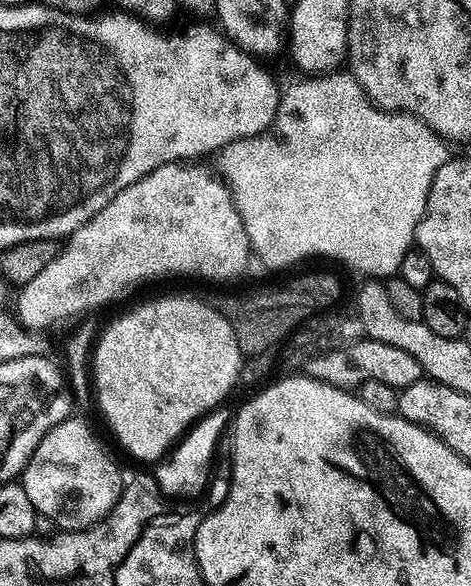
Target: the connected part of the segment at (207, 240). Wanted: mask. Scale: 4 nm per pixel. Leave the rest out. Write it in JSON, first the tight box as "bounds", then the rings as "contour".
{"bounds":[16,163,252,331],"contour":[[[171,163],[156,167],[156,171],[152,171],[148,175],[144,175],[136,183],[132,183],[128,187],[124,187],[124,191],[120,191],[120,195],[116,195],[116,199],[112,199],[112,203],[108,203],[108,207],[104,207],[104,211],[100,211],[89,221],[71,233],[68,238],[68,246],[66,244],[59,250],[56,259],[52,259],[52,263],[48,263],[48,267],[44,267],[44,271],[40,271],[36,275],[36,279],[32,279],[32,283],[21,286],[17,290],[18,293],[18,313],[16,312],[16,320],[23,329],[29,331],[43,331],[42,329],[50,329],[53,325],[58,325],[61,321],[66,321],[69,317],[73,319],[81,318],[91,311],[98,311],[101,305],[106,305],[109,301],[114,301],[129,285],[134,285],[138,280],[146,281],[149,277],[166,277],[169,273],[199,273],[202,277],[207,277],[210,281],[230,281],[233,277],[238,277],[250,265],[250,257],[252,261],[252,250],[250,248],[250,240],[244,231],[244,223],[238,214],[238,208],[234,202],[234,196],[230,193],[230,187],[225,180],[217,172],[209,173],[202,166],[202,163]]]}

